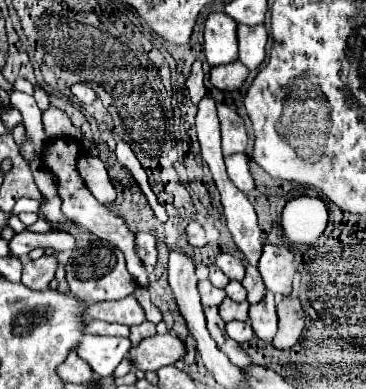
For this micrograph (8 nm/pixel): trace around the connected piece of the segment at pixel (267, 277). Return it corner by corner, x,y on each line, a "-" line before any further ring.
264,245
264,253
258,261
262,281
268,291
288,297
292,293
292,279
296,273
294,255
282,245

